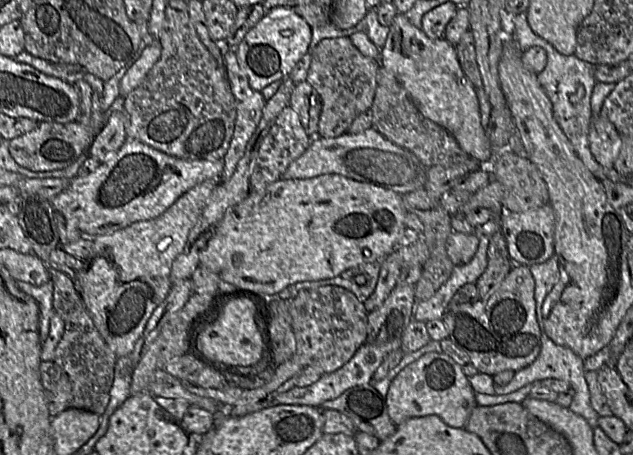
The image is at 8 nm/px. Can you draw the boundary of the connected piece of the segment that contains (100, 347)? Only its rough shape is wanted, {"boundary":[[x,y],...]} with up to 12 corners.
{"boundary":[[52,267],[64,322],[39,367],[49,413],[101,416],[117,357],[75,282]]}

